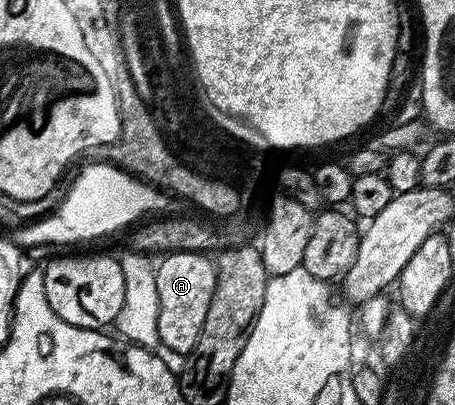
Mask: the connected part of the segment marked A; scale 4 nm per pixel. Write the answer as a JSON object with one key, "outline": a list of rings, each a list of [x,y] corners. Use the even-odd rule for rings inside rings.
{"outline":[[[168,252],[160,260],[163,261],[155,264],[159,343],[171,352],[190,354],[199,341],[201,326],[205,326],[209,302],[213,302],[213,290],[217,286],[215,261],[202,252]]]}

